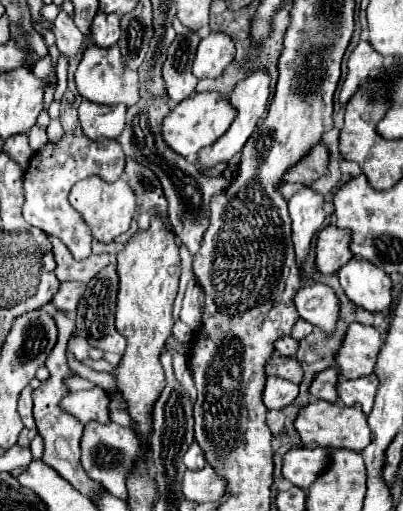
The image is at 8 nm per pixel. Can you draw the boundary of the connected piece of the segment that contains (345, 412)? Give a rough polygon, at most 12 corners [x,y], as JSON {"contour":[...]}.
{"contour":[[308,403],[294,427],[306,449],[362,451],[370,427],[358,405]]}

